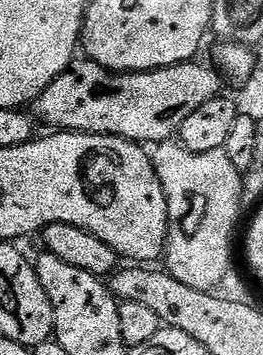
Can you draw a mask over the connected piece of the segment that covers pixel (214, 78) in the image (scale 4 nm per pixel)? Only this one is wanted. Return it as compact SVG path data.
M75 60L70 67L32 104L32 114L39 123L42 122L54 132L68 134L107 134L113 138L123 138L139 144L157 144L171 141L177 135L180 124L196 112L208 100L219 97L223 93L224 79L217 69L211 65L201 66L201 61L191 60L175 66L165 66L159 70L142 70L139 74L120 74L106 70L100 64L89 60Z

